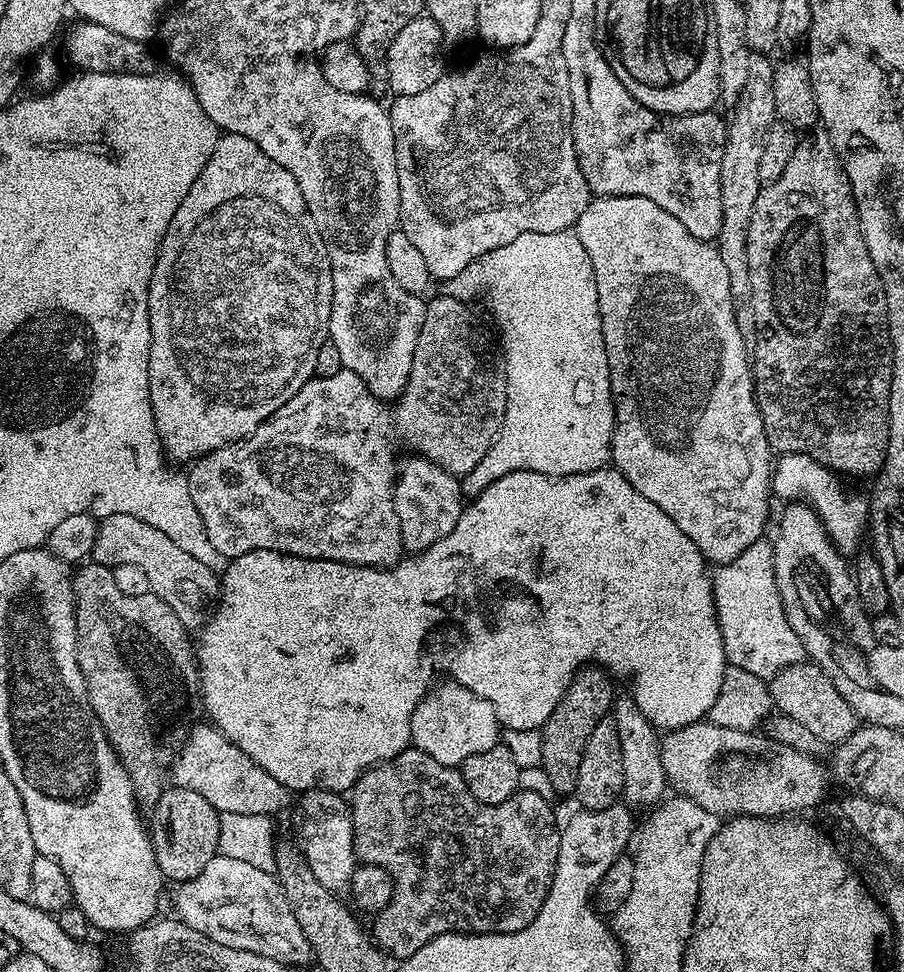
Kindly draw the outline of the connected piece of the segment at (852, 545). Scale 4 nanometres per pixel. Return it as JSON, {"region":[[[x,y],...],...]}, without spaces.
{"region":[[[784,454],[775,461],[772,470],[772,494],[778,501],[783,502],[799,502],[808,504],[818,514],[818,518],[822,522],[822,526],[828,532],[828,536],[832,539],[837,550],[841,554],[855,553],[856,547],[860,544],[860,539],[865,539],[866,533],[870,528],[870,500],[867,495],[864,496],[856,488],[851,488],[851,483],[845,482],[831,468],[827,468],[825,464],[820,464],[814,458],[810,458],[806,454]]]}

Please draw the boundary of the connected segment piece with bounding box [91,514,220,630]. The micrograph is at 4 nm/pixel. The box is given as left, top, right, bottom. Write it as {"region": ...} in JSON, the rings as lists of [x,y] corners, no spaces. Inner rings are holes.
{"region":[[[110,514],[98,523],[98,538],[94,538],[91,559],[107,568],[138,566],[150,578],[152,592],[162,598],[178,614],[178,622],[189,630],[204,627],[210,609],[220,599],[220,576],[210,566],[198,562],[186,550],[181,550],[162,530],[141,522],[130,514]]]}

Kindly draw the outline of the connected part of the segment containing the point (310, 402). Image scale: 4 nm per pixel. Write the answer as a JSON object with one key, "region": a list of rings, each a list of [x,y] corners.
{"region":[[[436,296],[433,300],[427,301],[424,310],[424,321],[422,322],[422,330],[418,334],[418,346],[414,346],[414,362],[412,363],[412,373],[408,379],[408,385],[404,387],[404,393],[398,397],[395,403],[391,404],[383,400],[379,400],[373,392],[366,386],[366,382],[362,382],[362,378],[358,378],[358,374],[354,374],[349,368],[341,368],[338,374],[330,374],[329,376],[316,376],[304,383],[302,390],[298,390],[298,394],[294,394],[294,398],[290,398],[290,402],[286,402],[286,406],[282,406],[274,415],[266,422],[262,422],[257,428],[252,431],[251,436],[247,440],[239,440],[233,444],[222,446],[218,450],[206,453],[205,456],[199,456],[196,460],[191,461],[189,472],[186,472],[186,479],[188,481],[188,489],[190,490],[190,498],[194,498],[194,506],[198,510],[198,514],[202,514],[202,526],[206,526],[206,534],[210,537],[210,542],[218,550],[218,554],[222,554],[225,558],[234,556],[241,556],[250,550],[274,550],[276,552],[285,552],[291,556],[301,556],[301,558],[314,558],[315,560],[333,560],[334,562],[342,562],[343,564],[357,564],[358,566],[370,566],[371,568],[391,568],[400,563],[402,557],[405,555],[406,549],[402,542],[402,534],[400,533],[400,519],[396,513],[394,506],[394,492],[396,490],[396,477],[398,475],[398,459],[396,455],[399,454],[403,448],[409,448],[409,453],[417,456],[425,456],[430,462],[434,462],[438,466],[442,466],[442,470],[446,470],[449,474],[457,478],[463,478],[470,470],[474,470],[474,466],[478,466],[478,462],[482,462],[482,458],[486,454],[486,450],[490,450],[490,446],[495,442],[500,428],[504,425],[504,415],[506,414],[506,374],[504,373],[504,365],[492,353],[492,344],[488,341],[488,336],[484,333],[482,325],[476,321],[476,316],[459,300],[456,296]]]}

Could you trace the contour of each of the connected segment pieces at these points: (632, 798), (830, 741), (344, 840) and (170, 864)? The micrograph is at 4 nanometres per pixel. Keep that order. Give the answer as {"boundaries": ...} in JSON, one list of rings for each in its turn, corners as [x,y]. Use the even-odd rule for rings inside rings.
{"boundaries":[[[[630,694],[617,695],[613,699],[612,721],[622,750],[623,799],[635,807],[659,803],[665,795],[664,790],[668,788],[665,771],[662,769],[659,731],[638,710]]],[[[805,662],[786,666],[786,670],[772,677],[770,687],[775,711],[781,716],[794,718],[794,722],[802,722],[802,726],[822,738],[825,746],[841,744],[843,740],[850,738],[850,734],[854,734],[858,726],[856,711],[817,664]]],[[[322,787],[303,793],[299,800],[300,805],[296,808],[295,843],[306,858],[306,862],[310,862],[310,870],[314,870],[314,878],[318,878],[318,882],[322,882],[326,890],[337,894],[347,893],[352,875],[358,867],[349,801],[341,793],[329,792]]],[[[175,786],[165,787],[161,791],[151,812],[152,849],[165,881],[183,882],[198,878],[198,874],[202,874],[204,867],[219,853],[220,813],[210,806],[210,802],[206,802],[206,798],[202,798],[202,794]]]]}

